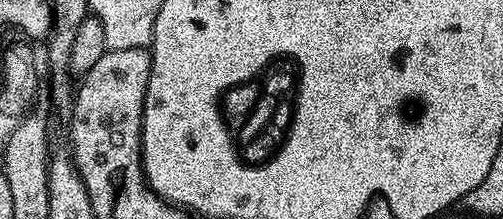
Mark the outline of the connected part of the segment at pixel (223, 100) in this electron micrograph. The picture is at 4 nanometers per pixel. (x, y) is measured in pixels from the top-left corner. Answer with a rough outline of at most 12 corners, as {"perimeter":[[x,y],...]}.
{"perimeter":[[271,53],[215,93],[239,169],[267,169],[295,133],[303,61]]}

